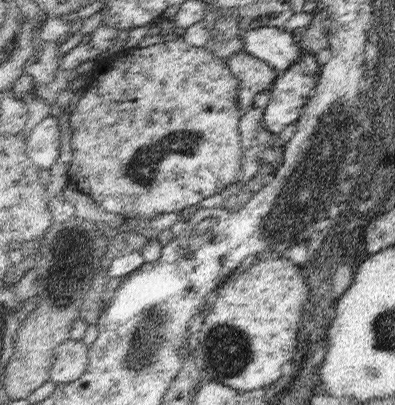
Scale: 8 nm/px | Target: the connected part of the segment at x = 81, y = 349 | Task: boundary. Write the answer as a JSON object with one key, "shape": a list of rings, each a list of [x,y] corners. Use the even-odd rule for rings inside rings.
{"shape":[[[68,339],[57,348],[52,378],[59,384],[70,384],[82,378],[89,369],[91,348],[85,341]]]}

